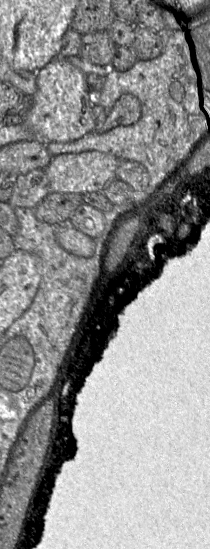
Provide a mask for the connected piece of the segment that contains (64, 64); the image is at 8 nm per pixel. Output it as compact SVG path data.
M57 57L36 73L37 91L23 122L32 136L45 143L70 142L95 130L92 106L93 95L86 85L86 74L67 59Z

